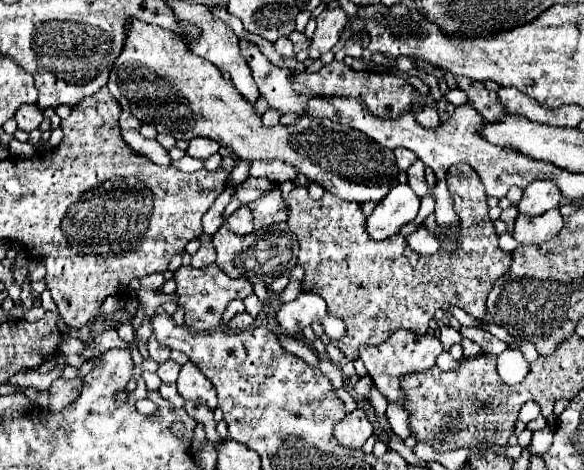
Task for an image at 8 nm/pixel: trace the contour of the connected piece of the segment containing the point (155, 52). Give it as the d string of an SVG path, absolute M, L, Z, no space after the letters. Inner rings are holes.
M132 22L132 28L128 30L128 40L122 50L122 54L116 58L110 82L108 82L110 94L120 102L122 110L132 112L140 122L154 124L158 132L172 134L176 140L192 140L198 136L218 140L222 146L230 146L240 160L282 160L286 164L292 164L298 174L306 176L310 182L318 182L324 192L330 192L346 202L380 202L396 184L398 184L398 166L394 152L390 148L380 146L378 142L372 142L366 134L348 128L344 124L336 124L330 120L320 118L308 118L302 116L298 122L290 126L272 126L266 128L262 124L262 118L254 112L252 104L248 104L240 92L232 86L230 80L224 82L220 76L220 70L212 66L208 60L192 54L184 40L170 32L162 30L158 26L150 26L146 22Z

